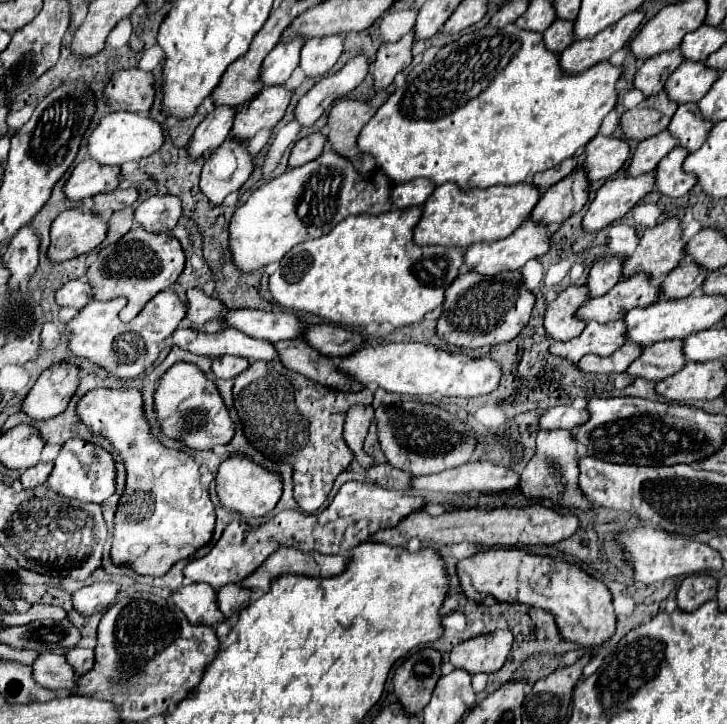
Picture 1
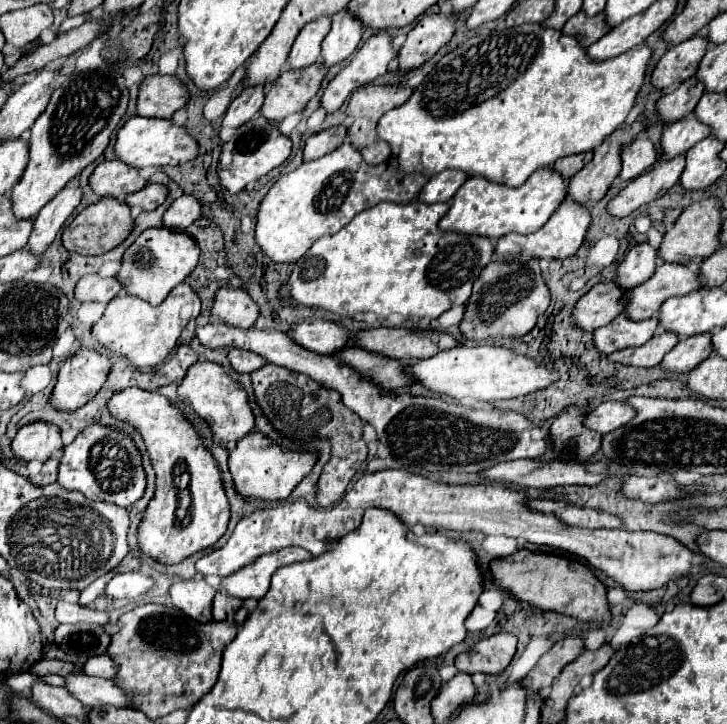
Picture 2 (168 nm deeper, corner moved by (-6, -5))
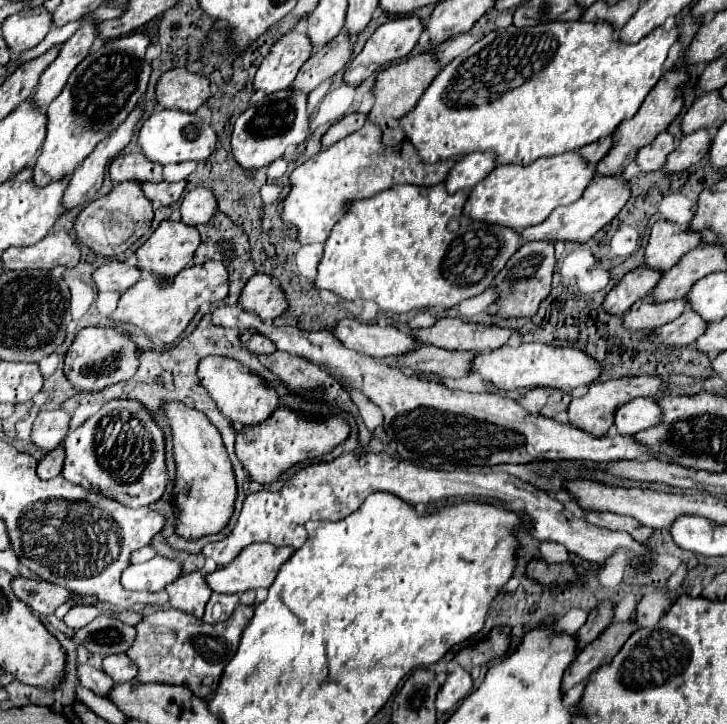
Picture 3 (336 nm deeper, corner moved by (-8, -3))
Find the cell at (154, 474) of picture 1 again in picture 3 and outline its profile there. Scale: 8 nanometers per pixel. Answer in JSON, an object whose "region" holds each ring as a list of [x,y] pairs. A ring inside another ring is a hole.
{"region":[[[173,401],[173,405],[161,405],[165,419],[171,427],[173,457],[175,457],[175,507],[177,507],[177,535],[183,539],[199,539],[223,531],[233,515],[237,489],[231,461],[223,447],[221,435],[205,413]]]}

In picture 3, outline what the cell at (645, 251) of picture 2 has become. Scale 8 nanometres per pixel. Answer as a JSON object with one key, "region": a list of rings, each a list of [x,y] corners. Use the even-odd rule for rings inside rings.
{"region":[[[657,221],[651,229],[651,235],[645,247],[643,265],[665,273],[679,261],[681,255],[689,253],[699,243],[701,241],[697,233],[677,227],[675,223],[669,223],[669,221]]]}

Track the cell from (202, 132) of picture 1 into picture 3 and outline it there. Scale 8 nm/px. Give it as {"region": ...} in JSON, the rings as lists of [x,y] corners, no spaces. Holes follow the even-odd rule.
{"region":[[[293,29],[283,35],[261,63],[253,79],[253,89],[265,95],[287,89],[293,83],[299,67],[313,55],[309,45],[309,37],[303,31]]]}

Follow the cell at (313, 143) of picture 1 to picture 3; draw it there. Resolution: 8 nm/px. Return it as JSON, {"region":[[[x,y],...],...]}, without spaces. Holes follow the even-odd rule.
{"region":[[[361,113],[345,115],[345,117],[339,119],[337,123],[333,123],[333,125],[329,127],[329,131],[321,137],[321,145],[323,145],[323,149],[325,149],[325,147],[331,147],[333,143],[341,141],[343,137],[355,133],[357,129],[361,129],[361,127],[365,125],[365,121],[367,121],[367,115],[361,115]]]}

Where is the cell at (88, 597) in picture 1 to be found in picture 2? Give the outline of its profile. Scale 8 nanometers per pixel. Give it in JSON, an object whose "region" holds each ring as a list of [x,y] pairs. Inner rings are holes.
{"region":[[[129,571],[129,573],[115,575],[107,583],[103,595],[109,599],[135,599],[135,597],[145,595],[153,585],[155,581],[151,577],[137,571]]]}

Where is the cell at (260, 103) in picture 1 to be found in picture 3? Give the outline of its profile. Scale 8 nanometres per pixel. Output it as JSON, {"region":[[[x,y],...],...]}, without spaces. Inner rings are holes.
{"region":[[[339,33],[331,43],[327,43],[313,57],[309,57],[309,61],[305,61],[291,87],[309,95],[325,79],[333,77],[337,71],[345,67],[345,63],[351,57],[351,49],[353,45],[349,43],[349,37],[345,37],[345,33]]]}

